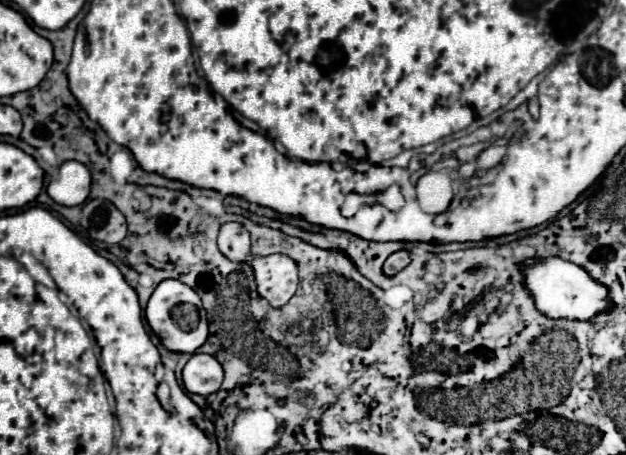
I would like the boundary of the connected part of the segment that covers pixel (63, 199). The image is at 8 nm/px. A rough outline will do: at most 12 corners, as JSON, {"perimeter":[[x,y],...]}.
{"perimeter":[[64,162],[48,196],[78,206],[90,194],[90,170]]}

